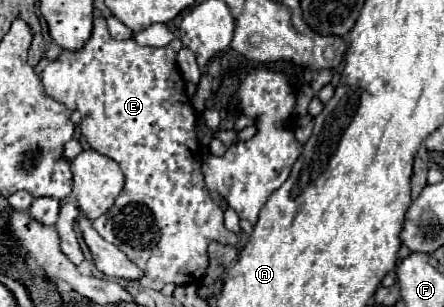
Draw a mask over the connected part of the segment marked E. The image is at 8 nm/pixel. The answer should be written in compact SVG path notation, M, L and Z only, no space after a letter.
M95 18L93 22L93 32L91 32L91 38L89 42L77 50L77 52L67 52L63 50L59 54L59 58L55 62L51 62L43 72L41 72L41 82L43 82L43 88L45 92L65 104L65 108L69 112L79 112L83 116L81 120L81 134L87 138L87 142L91 144L91 148L111 160L115 160L123 174L125 174L125 188L123 192L117 196L115 204L103 214L99 216L95 222L93 222L93 228L101 234L101 238L105 238L107 242L115 244L121 252L127 254L127 258L137 264L141 270L143 270L143 276L137 280L137 284L145 286L145 288L151 288L151 290L161 290L165 284L191 284L191 282L199 282L207 270L207 264L209 264L209 258L207 258L207 246L209 242L221 242L221 244L229 244L229 246L235 246L237 244L237 236L233 232L229 232L225 226L223 226L223 210L211 200L209 196L209 190L205 188L205 180L203 180L203 172L201 172L201 156L199 156L199 144L197 144L197 134L195 134L195 110L193 110L193 104L189 100L189 96L185 94L185 80L181 76L181 70L177 68L177 62L175 62L175 54L177 50L183 48L181 40L179 38L173 38L167 46L163 48L153 48L153 46L139 46L135 40L113 40L107 32L107 22L105 18Z

